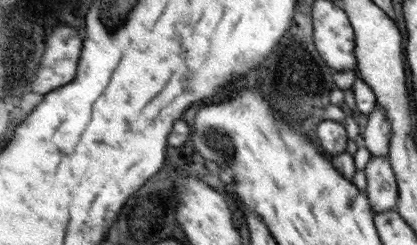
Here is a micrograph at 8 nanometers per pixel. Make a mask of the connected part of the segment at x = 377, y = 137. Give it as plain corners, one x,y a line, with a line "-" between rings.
376,105
367,115
363,139
367,149
375,157
387,157
390,152
392,129
388,121
386,111
379,105

